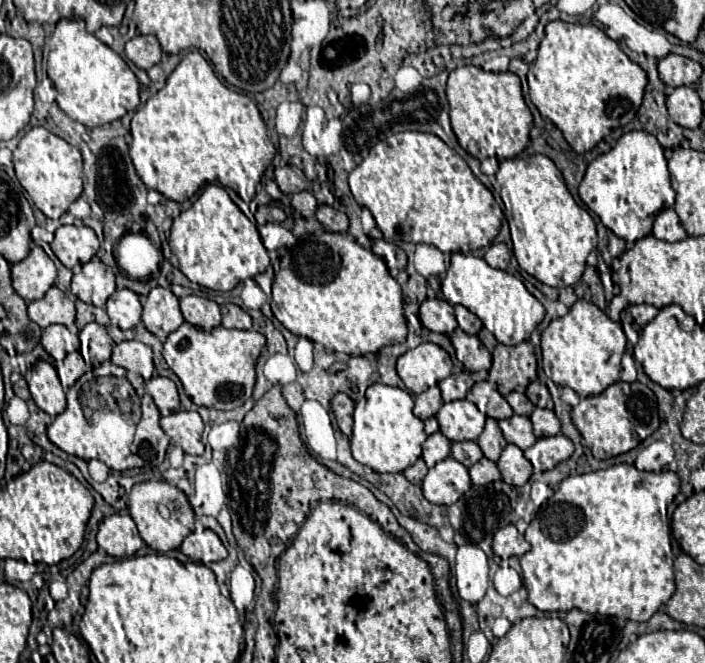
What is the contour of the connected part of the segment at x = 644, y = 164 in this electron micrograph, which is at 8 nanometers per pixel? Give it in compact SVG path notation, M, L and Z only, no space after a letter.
M628 131L618 137L616 145L598 155L586 169L580 183L580 199L600 221L618 237L634 243L652 231L654 217L674 207L674 189L670 185L670 173L666 167L664 151L658 139L648 131Z

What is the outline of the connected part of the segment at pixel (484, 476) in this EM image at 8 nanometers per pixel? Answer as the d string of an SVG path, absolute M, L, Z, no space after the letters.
M482 457L478 463L474 463L470 467L470 477L472 477L474 485L486 485L486 483L498 481L500 479L500 471L498 471L498 465L494 461Z

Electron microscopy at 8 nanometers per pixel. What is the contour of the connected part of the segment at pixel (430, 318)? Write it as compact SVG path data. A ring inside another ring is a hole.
M426 299L420 305L420 321L430 331L444 335L450 335L458 327L454 317L454 307L444 299Z

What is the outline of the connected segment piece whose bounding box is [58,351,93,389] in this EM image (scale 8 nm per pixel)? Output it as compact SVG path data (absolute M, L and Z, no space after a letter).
M78 351L70 353L70 355L62 361L62 365L58 365L58 377L62 387L64 387L64 389L72 387L74 381L76 381L80 375L84 375L84 373L92 369L92 366L85 363L84 359L82 359L82 355L80 355Z

